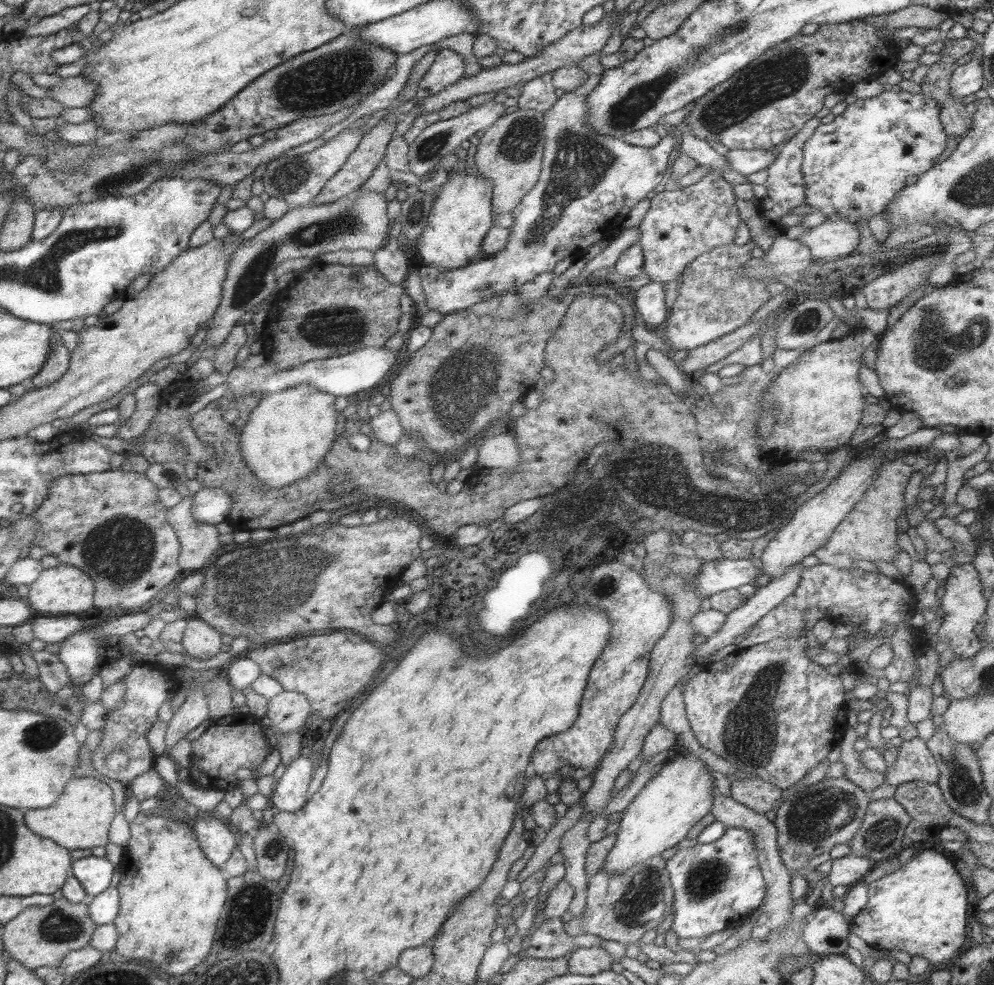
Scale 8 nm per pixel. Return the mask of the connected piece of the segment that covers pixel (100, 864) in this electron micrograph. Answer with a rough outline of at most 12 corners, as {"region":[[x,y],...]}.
{"region":[[105,857],[73,860],[72,875],[89,899],[109,886],[115,871]]}

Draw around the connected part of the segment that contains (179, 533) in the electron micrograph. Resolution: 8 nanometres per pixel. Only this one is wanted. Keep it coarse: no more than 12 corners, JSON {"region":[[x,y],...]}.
{"region":[[192,498],[166,509],[180,544],[182,573],[197,571],[221,546],[215,525],[199,522]]}

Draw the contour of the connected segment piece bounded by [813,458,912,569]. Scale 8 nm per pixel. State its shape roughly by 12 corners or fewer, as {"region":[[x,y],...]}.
{"region":[[883,462],[863,496],[814,552],[852,569],[891,564],[895,518],[912,468]]}

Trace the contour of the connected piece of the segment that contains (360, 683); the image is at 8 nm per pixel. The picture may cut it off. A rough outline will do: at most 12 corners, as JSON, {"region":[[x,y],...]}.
{"region":[[352,630],[286,638],[243,655],[329,718],[383,656]]}

